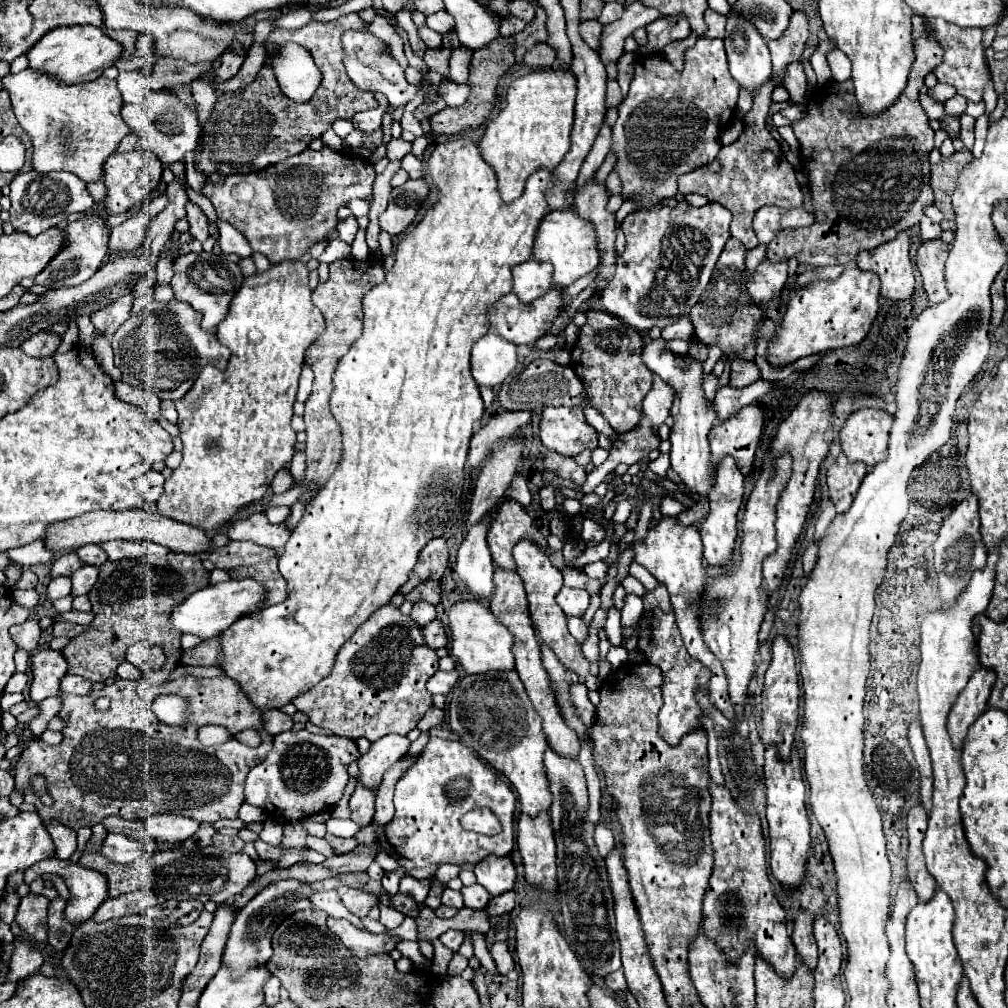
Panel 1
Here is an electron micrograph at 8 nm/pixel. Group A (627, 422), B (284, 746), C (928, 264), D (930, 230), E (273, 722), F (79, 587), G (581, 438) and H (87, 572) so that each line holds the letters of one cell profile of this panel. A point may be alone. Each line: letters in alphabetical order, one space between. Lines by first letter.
A
B
C
D
E
F H
G

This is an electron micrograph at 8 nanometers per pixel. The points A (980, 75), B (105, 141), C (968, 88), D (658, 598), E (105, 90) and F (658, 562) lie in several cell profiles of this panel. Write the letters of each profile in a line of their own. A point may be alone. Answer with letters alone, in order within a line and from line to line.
A C
B E
D
F

